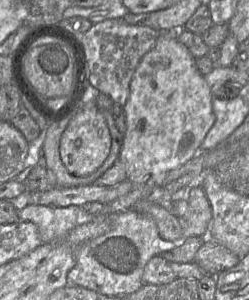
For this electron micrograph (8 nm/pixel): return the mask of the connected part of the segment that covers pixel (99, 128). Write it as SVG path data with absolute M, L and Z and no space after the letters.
M81 103L69 117L60 139L60 157L66 169L75 176L87 176L101 167L111 148L111 135L103 115L94 103Z

